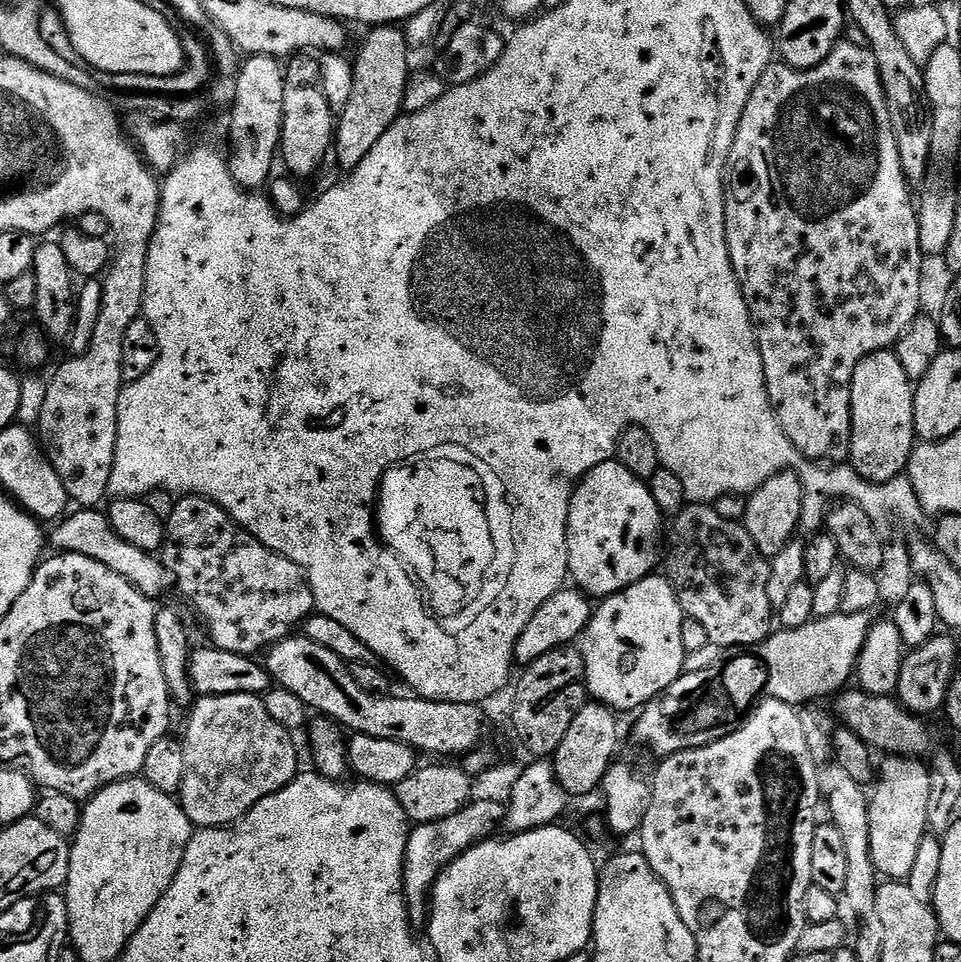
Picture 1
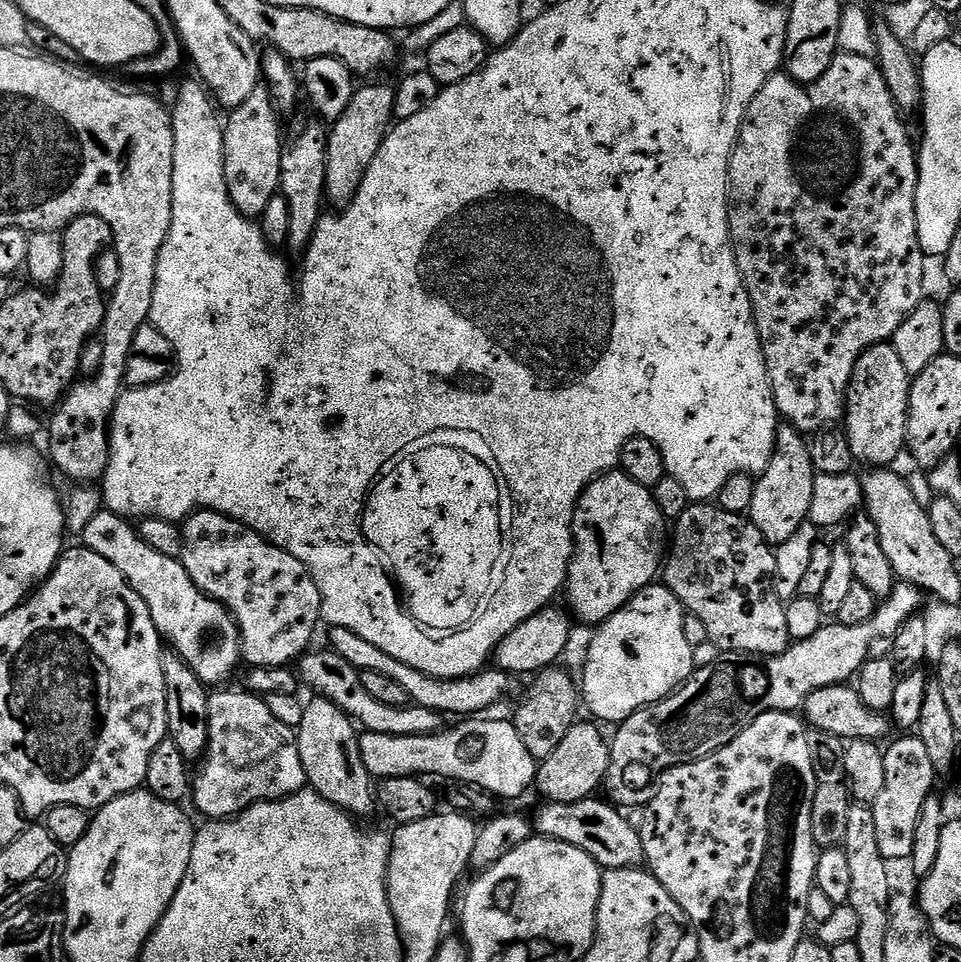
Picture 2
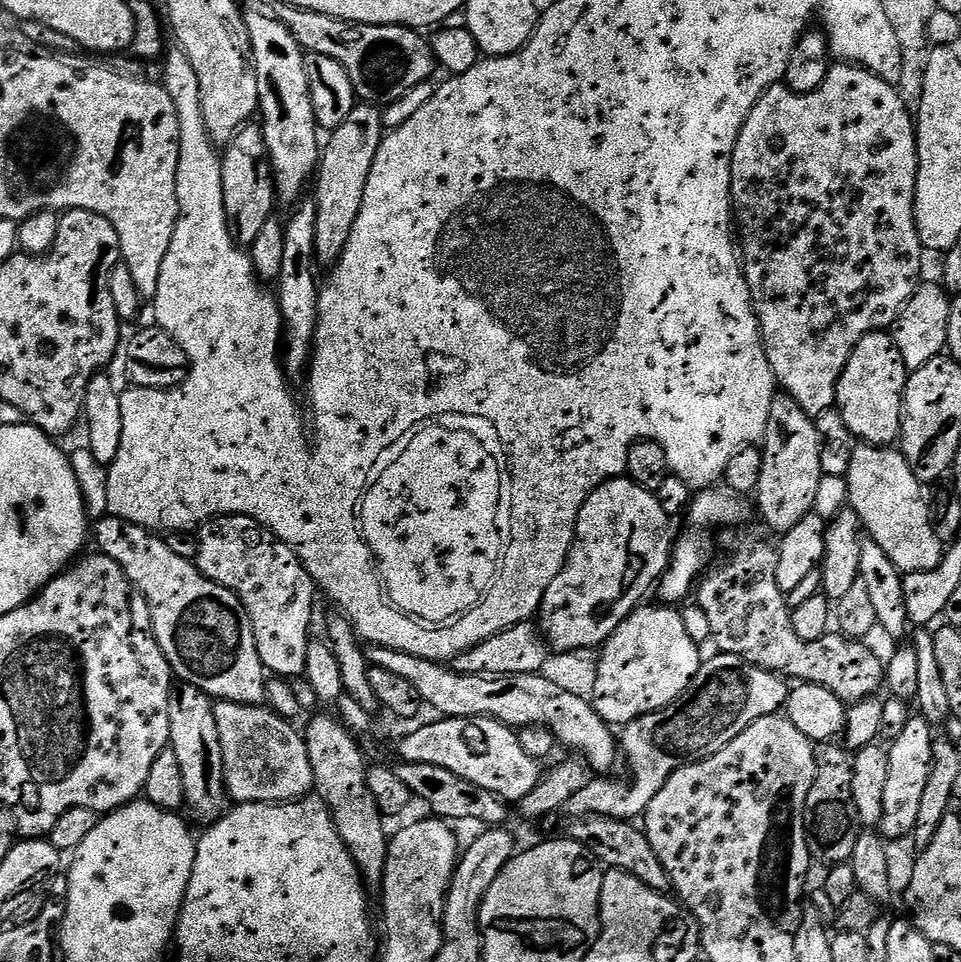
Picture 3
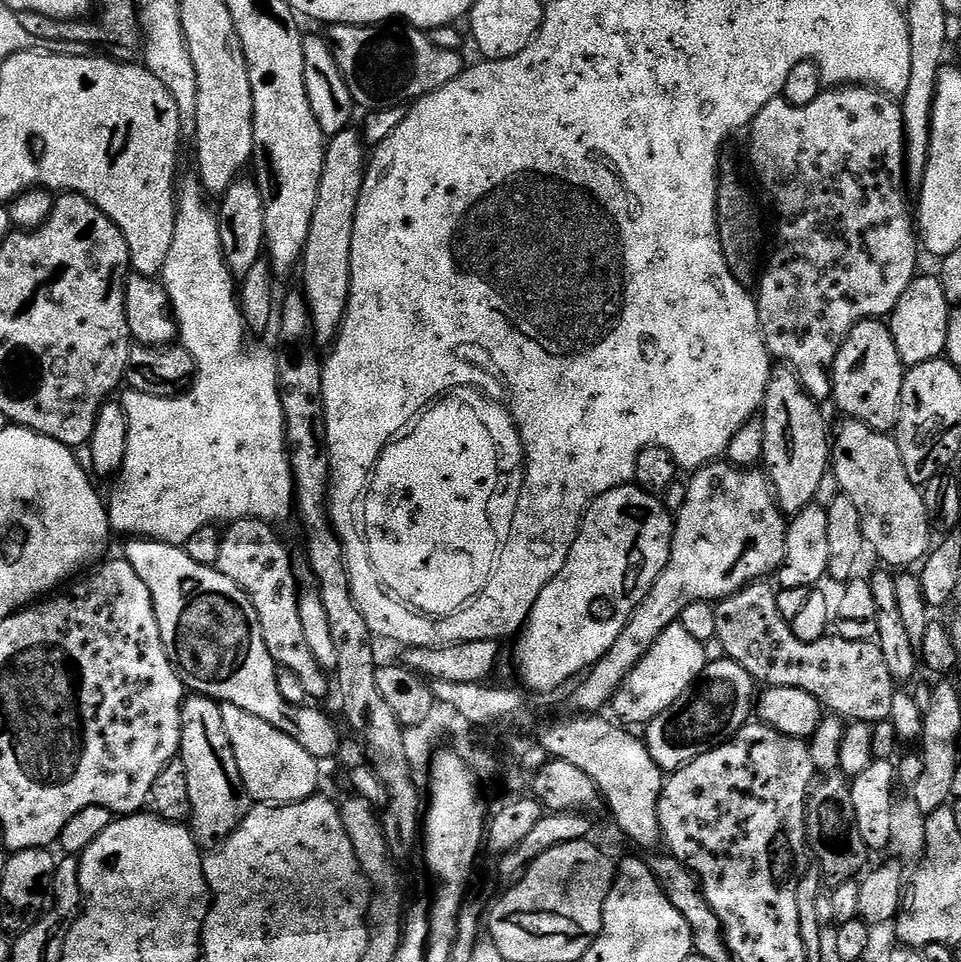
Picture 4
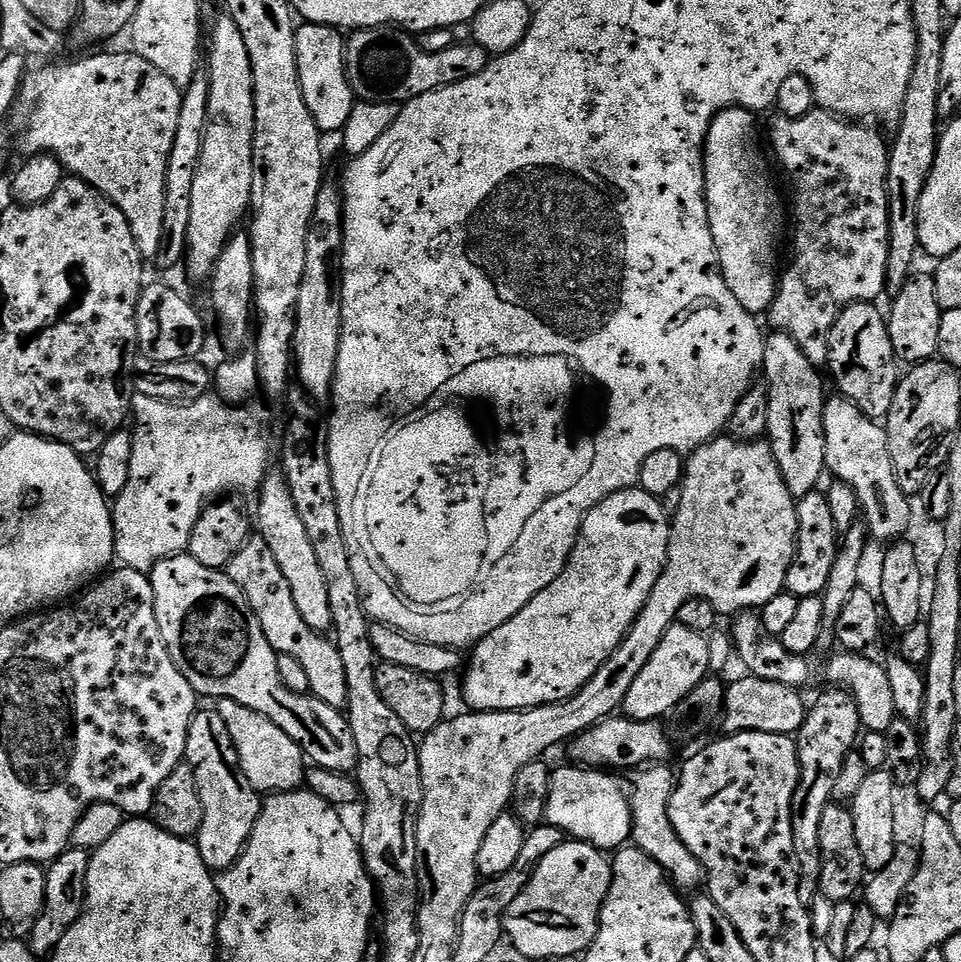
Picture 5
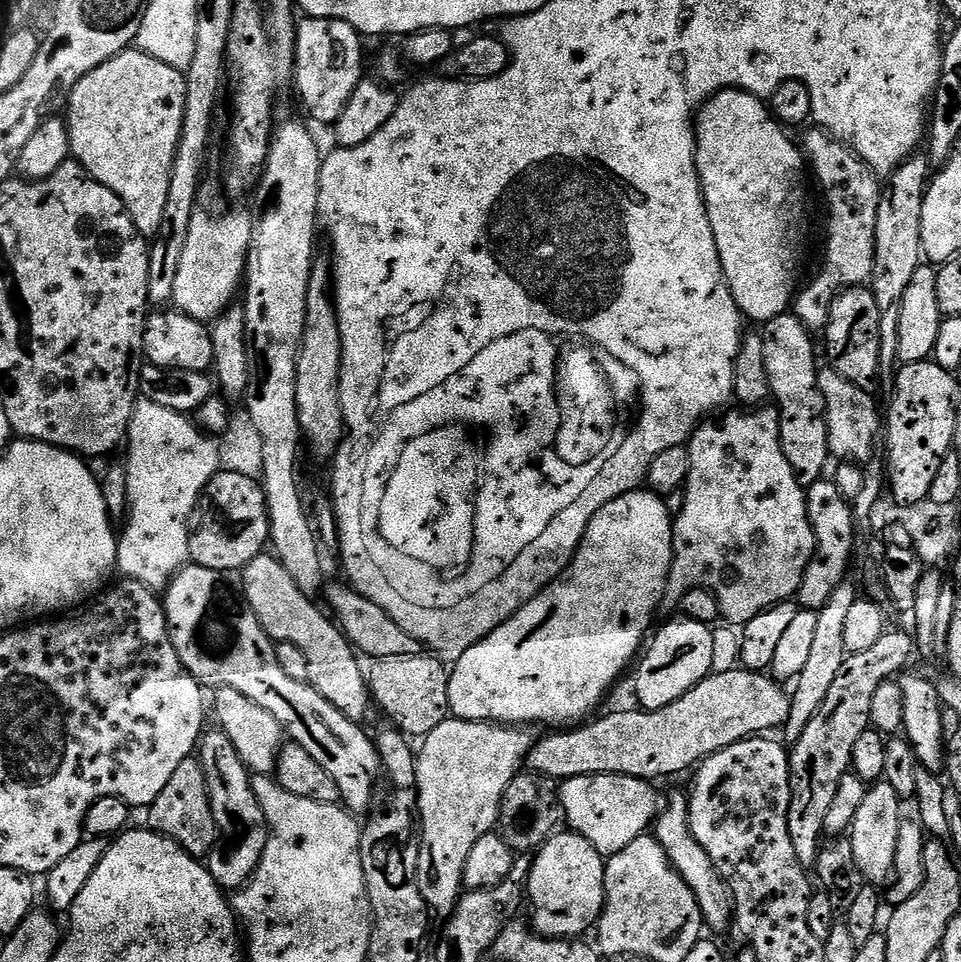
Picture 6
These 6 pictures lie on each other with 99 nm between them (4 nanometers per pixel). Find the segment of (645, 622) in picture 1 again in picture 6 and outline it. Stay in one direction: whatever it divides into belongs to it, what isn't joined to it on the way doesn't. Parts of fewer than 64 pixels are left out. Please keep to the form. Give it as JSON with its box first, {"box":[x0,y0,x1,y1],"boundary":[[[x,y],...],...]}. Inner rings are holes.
{"box":[636,618,714,712],"boundary":[[[687,618],[679,619],[662,625],[660,629],[657,627],[656,637],[654,632],[646,651],[639,657],[640,669],[636,672],[636,700],[640,703],[637,705],[645,712],[662,710],[662,706],[678,702],[682,694],[698,686],[698,682],[702,682],[713,673],[711,666],[714,649],[713,629],[702,622],[694,622]]]}

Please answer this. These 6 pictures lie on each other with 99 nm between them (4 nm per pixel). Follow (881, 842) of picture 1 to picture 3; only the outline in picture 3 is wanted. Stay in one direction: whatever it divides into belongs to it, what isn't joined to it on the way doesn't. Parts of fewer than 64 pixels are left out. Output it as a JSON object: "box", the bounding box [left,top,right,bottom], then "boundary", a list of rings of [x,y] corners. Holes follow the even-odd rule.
{"box":[878,715,934,841],"boundary":[[[913,715],[913,720],[904,724],[904,729],[896,736],[892,745],[887,745],[888,765],[886,766],[886,794],[878,806],[880,828],[885,841],[900,840],[911,837],[918,822],[918,805],[926,790],[926,782],[932,769],[932,745],[934,743],[933,725],[924,721],[923,716]]]}

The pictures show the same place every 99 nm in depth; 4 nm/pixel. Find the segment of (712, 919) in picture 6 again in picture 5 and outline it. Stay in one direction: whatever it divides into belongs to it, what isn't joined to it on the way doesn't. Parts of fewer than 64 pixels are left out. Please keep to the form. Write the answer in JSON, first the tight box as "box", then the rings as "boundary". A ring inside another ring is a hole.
{"box":[630,762,706,894],"boundary":[[[661,762],[635,773],[636,781],[633,782],[632,788],[630,784],[630,799],[632,801],[631,843],[635,847],[641,848],[650,858],[654,858],[654,862],[658,862],[658,866],[664,868],[668,879],[681,893],[692,894],[699,889],[696,888],[699,884],[701,887],[705,883],[706,877],[698,858],[694,858],[694,854],[690,854],[690,850],[686,850],[686,842],[682,842],[682,838],[678,838],[670,820],[668,807],[672,791],[676,789],[678,776],[675,771],[671,772],[667,768],[668,766],[667,763]]]}

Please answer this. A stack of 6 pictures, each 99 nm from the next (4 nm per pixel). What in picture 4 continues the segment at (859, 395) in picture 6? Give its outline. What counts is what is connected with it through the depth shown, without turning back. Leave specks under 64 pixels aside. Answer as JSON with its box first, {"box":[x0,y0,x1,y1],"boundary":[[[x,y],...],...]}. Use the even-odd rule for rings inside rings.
{"box":[830,419,934,569],"boundary":[[[845,419],[843,423],[837,432],[835,429],[830,444],[830,472],[833,477],[836,475],[835,487],[854,502],[862,517],[867,547],[871,551],[873,548],[886,563],[893,564],[888,565],[893,569],[919,565],[934,544],[929,501],[926,496],[924,500],[918,485],[910,482],[906,466],[902,466],[902,454],[889,433],[876,432],[857,420]]]}

